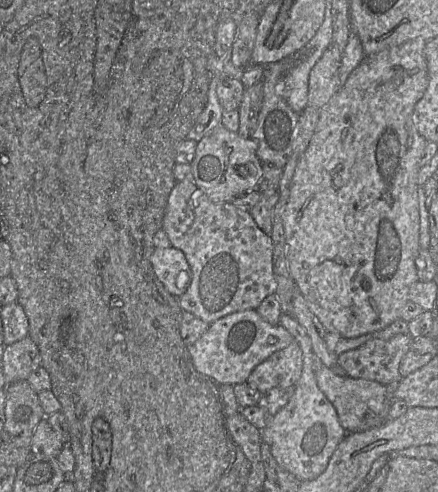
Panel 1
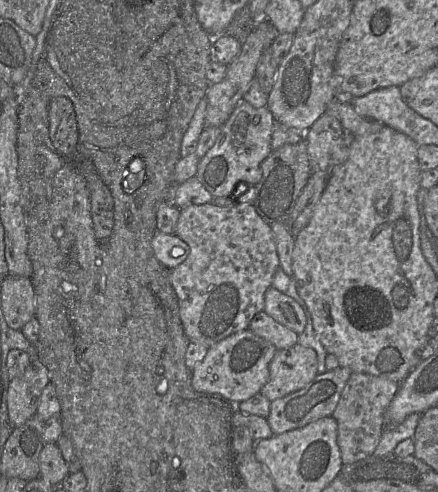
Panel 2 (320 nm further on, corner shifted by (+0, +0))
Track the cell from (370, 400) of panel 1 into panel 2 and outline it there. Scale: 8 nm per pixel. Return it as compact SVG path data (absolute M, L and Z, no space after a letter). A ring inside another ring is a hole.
M250 329L234 333L209 347L202 361L192 369L192 387L237 405L259 393L267 383L269 364L276 352L275 346Z

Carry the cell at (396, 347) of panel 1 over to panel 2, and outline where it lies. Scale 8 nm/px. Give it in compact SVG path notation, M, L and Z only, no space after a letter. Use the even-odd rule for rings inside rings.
M339 366L318 374L304 388L271 401L270 412L266 419L274 435L301 428L321 418L332 416L351 374L352 370L350 368Z

